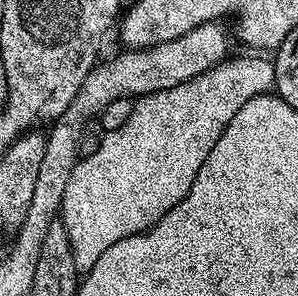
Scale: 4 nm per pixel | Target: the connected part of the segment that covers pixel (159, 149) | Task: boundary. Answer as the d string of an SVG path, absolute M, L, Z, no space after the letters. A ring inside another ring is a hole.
M260 53L248 54L252 55L240 55L237 59L229 57L223 63L219 63L214 69L210 69L190 81L182 81L182 85L174 85L174 89L166 89L158 93L139 96L134 103L136 108L133 111L131 108L124 124L121 127L111 128L101 138L98 149L90 156L81 158L77 162L76 168L70 173L70 181L66 185L62 208L62 222L66 229L66 237L70 237L70 253L74 253L74 265L77 272L86 273L90 269L94 269L98 257L102 257L102 253L106 253L106 249L110 249L110 245L118 245L118 241L122 241L126 237L141 235L144 231L150 230L162 217L166 217L166 213L170 213L170 209L174 209L174 205L178 205L178 201L182 201L182 197L186 197L186 193L190 193L190 185L194 185L194 177L198 177L198 169L202 169L202 161L206 161L206 157L210 157L210 149L214 149L214 145L218 145L218 137L222 137L222 133L226 129L226 125L230 125L234 113L238 113L238 109L242 109L242 105L246 105L246 101L250 101L259 95L269 94L275 88L275 62L271 58L263 59L260 56L263 54Z

